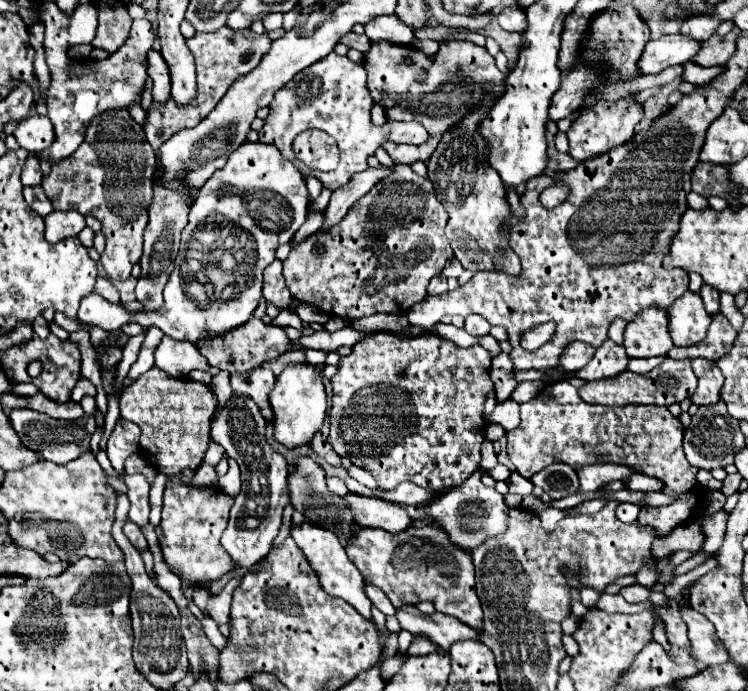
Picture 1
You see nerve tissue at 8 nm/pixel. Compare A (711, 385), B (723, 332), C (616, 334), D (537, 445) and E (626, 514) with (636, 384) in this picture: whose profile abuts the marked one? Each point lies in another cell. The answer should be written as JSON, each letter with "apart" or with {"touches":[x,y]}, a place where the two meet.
{"A":{"touches":[696,376]},"B":{"touches":[681,358]},"C":"apart","D":{"touches":[618,405]},"E":"apart"}

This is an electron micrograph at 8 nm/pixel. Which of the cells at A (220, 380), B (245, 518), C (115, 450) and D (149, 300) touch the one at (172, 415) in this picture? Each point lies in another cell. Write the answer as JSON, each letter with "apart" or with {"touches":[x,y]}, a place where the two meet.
{"A":{"touches":[215,397]},"B":{"touches":[209,426]},"C":{"touches":[137,427]},"D":"apart"}

